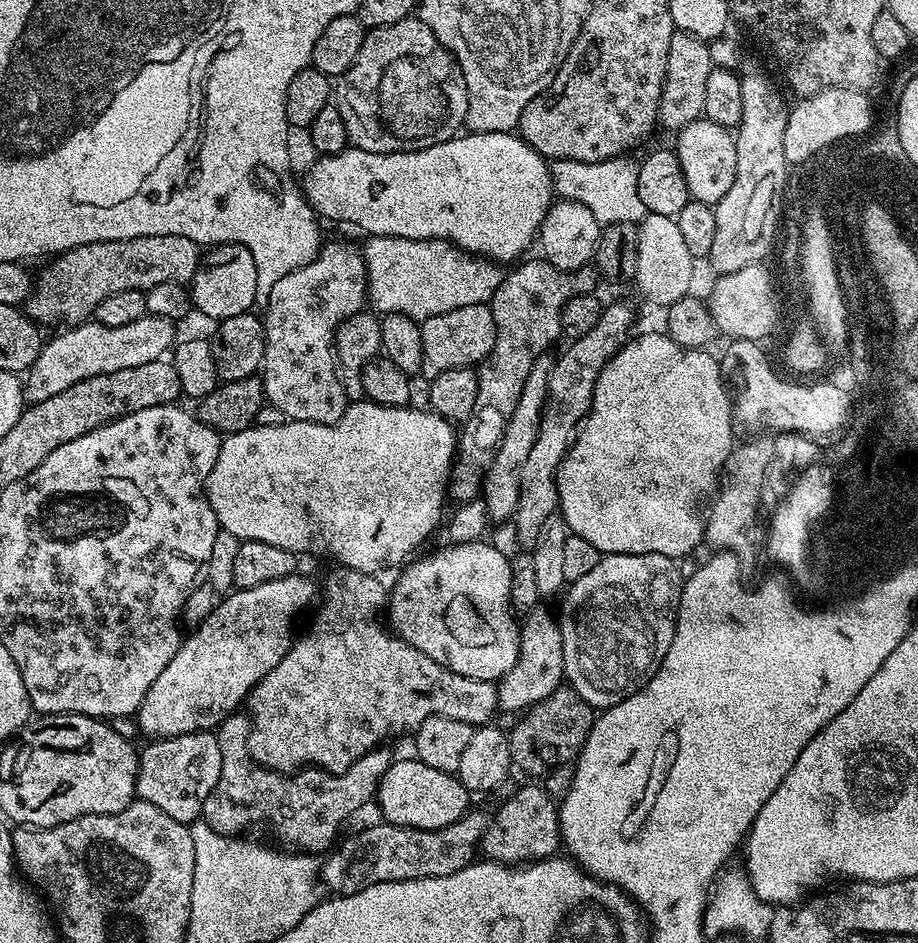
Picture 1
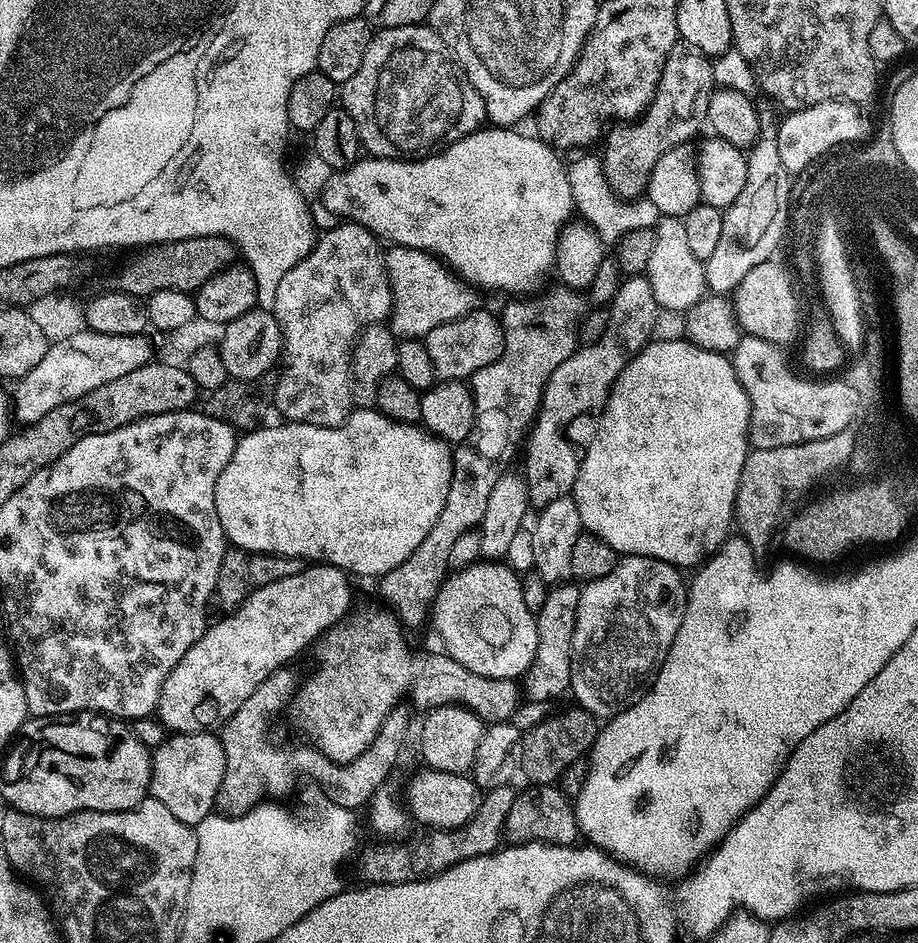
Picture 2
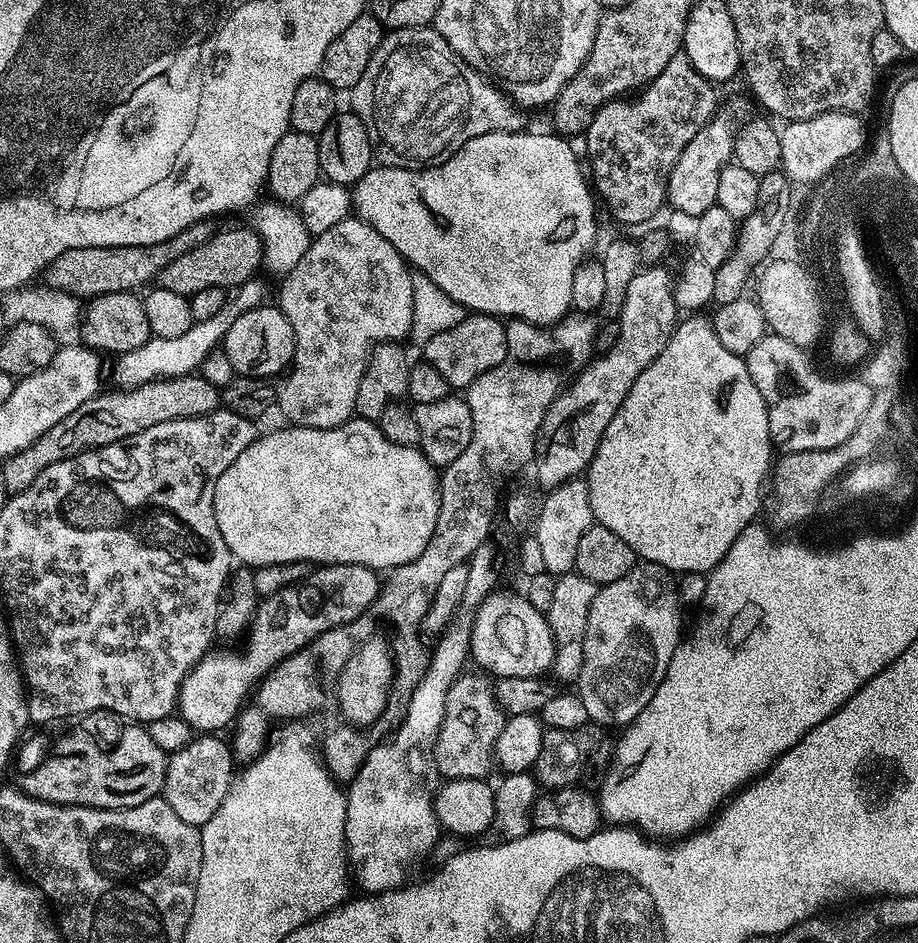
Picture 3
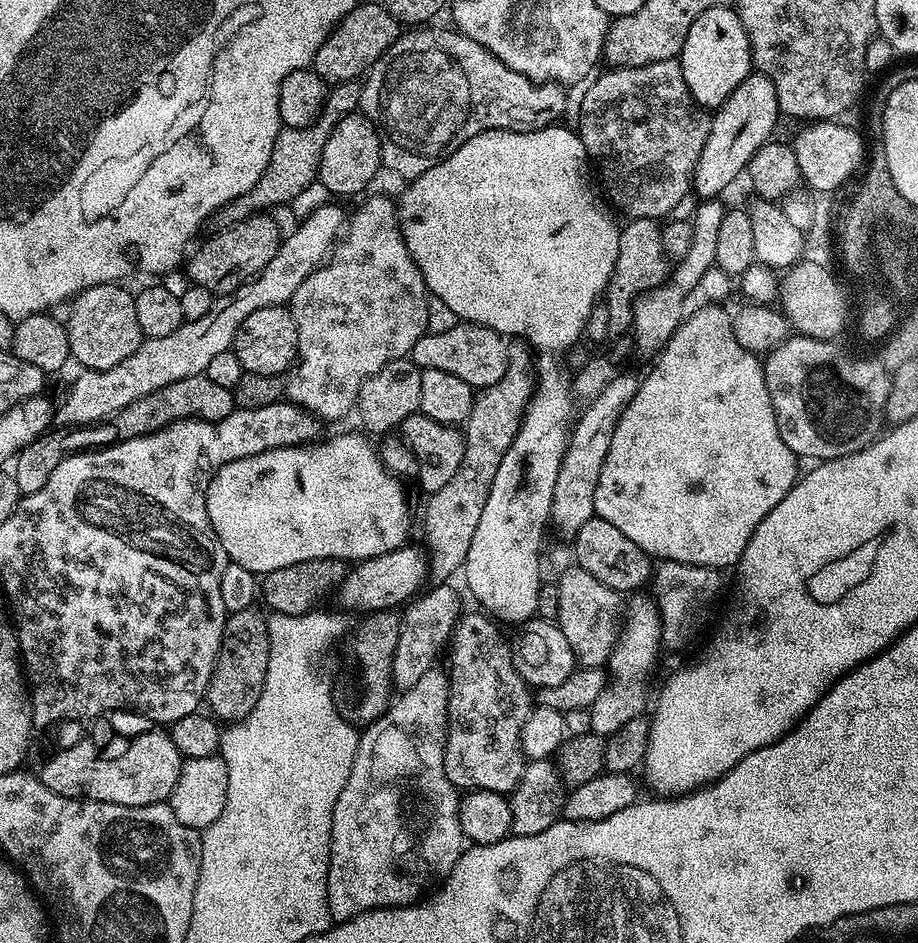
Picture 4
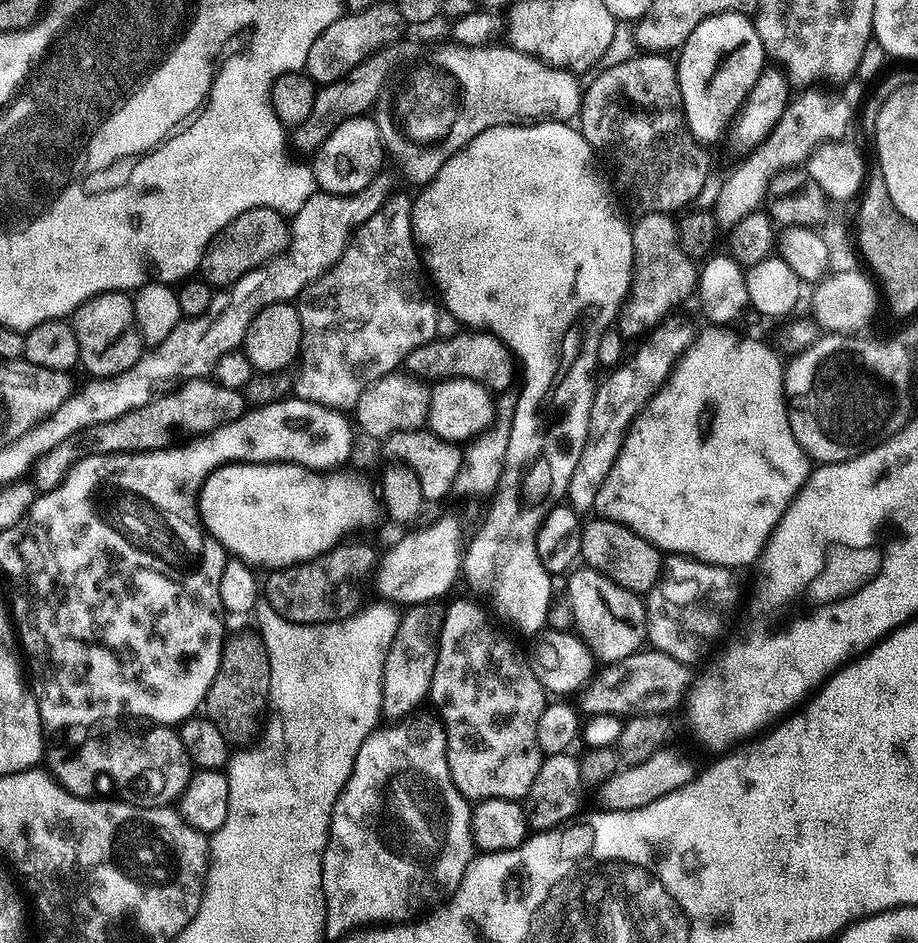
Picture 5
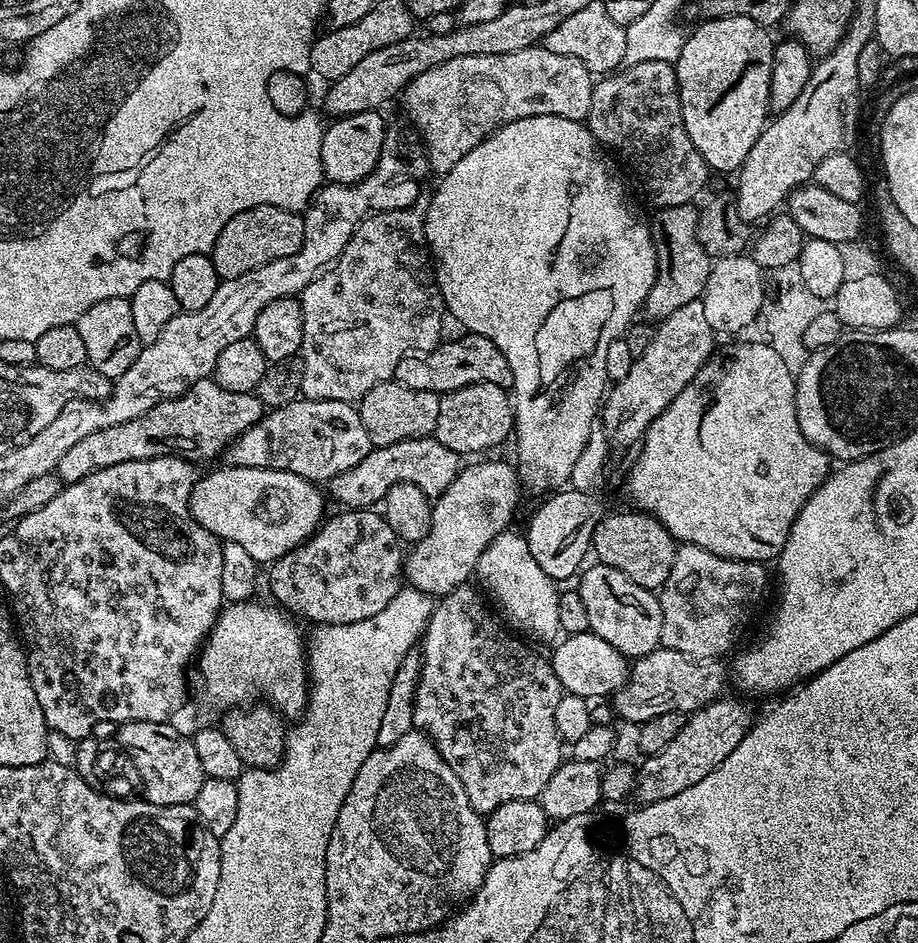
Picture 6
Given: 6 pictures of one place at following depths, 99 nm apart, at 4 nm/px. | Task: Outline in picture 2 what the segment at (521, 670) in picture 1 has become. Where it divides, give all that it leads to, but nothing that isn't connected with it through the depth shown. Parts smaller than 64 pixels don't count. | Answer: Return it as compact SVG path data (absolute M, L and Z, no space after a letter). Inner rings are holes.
M561 582L549 587L544 605L536 613L538 626L538 650L534 662L523 677L522 686L534 700L552 700L555 696L567 693L572 686L572 639L576 622L576 607L581 585L576 582Z

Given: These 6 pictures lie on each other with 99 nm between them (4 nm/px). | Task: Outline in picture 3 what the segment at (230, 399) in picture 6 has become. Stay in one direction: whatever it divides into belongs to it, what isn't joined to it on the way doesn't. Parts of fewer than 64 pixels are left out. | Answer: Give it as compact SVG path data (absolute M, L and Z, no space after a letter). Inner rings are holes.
M198 374L175 376L165 380L151 380L137 388L111 390L92 396L74 414L66 414L58 426L50 426L42 438L38 438L26 450L7 457L3 461L4 476L2 483L9 494L26 490L46 466L54 466L54 462L68 460L79 452L101 448L124 440L127 436L142 434L142 430L150 430L150 426L158 426L158 422L174 422L182 418L198 418L215 412L222 404L221 389L210 386L206 378Z

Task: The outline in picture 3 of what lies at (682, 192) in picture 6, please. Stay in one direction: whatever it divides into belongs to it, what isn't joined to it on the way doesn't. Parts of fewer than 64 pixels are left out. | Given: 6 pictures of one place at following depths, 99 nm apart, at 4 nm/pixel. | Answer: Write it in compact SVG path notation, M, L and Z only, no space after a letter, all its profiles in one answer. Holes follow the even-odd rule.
M678 54L666 62L666 70L658 78L627 98L608 100L594 113L586 129L588 160L592 163L590 180L595 195L602 204L604 199L614 219L642 226L654 210L665 207L674 162L678 162L690 138L718 111L712 88L713 81L698 74L687 56Z

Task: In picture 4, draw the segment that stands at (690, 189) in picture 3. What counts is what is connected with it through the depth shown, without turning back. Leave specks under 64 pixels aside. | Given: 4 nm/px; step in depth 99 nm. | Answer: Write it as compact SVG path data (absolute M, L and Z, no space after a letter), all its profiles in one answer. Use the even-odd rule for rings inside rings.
M753 71L726 98L726 102L715 109L713 118L707 125L708 137L706 146L696 163L692 175L691 191L697 192L700 198L720 198L723 192L739 176L745 175L748 163L755 152L773 139L772 131L776 128L776 116L781 115L778 98L770 78L761 72Z

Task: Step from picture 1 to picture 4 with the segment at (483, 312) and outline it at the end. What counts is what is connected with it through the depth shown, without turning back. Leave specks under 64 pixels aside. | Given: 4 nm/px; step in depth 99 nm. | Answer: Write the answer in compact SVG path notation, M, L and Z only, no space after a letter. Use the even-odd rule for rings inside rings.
M456 322L450 330L445 330L442 334L425 332L422 338L418 338L418 342L414 342L410 359L421 370L446 370L446 374L454 374L454 378L462 378L462 382L479 390L494 386L494 382L498 382L498 378L506 374L508 346L509 341L505 337L486 326Z

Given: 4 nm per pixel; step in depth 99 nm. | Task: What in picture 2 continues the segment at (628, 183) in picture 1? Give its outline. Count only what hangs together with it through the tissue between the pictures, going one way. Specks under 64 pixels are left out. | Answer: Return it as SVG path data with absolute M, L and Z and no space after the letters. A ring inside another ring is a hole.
M599 155L580 156L573 164L567 165L568 177L570 178L573 199L583 219L589 228L596 229L596 232L605 242L619 241L620 237L625 236L630 230L642 230L651 228L660 223L661 215L658 206L646 198L639 199L637 202L621 200L610 190L610 186L604 177L604 167L600 164Z

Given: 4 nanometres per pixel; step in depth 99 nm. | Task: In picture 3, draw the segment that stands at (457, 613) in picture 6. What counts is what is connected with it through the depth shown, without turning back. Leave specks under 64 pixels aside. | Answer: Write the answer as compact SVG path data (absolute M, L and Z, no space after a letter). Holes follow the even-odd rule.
M465 671L450 686L446 714L434 746L434 762L441 777L450 780L482 780L491 777L496 760L496 743L502 734L506 712L496 698L493 681L483 671Z

